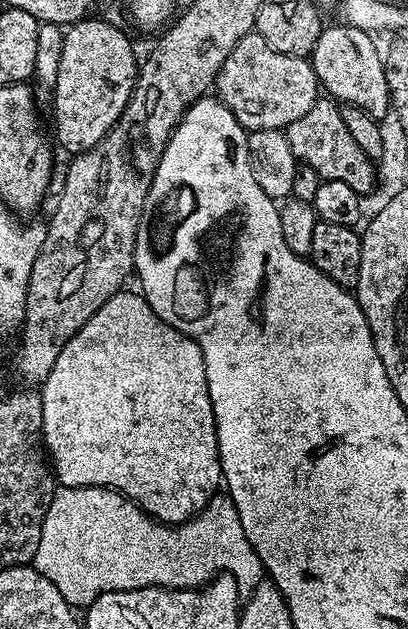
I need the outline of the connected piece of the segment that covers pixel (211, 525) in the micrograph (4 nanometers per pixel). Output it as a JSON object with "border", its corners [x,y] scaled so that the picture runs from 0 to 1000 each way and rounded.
{"border":[[[147,774],[140,779],[137,787],[123,797],[123,809],[108,824],[103,854],[93,860],[83,900],[93,911],[103,911],[103,917],[113,917],[113,924],[123,924],[123,930],[132,930],[132,936],[142,936],[142,943],[152,943],[152,949],[179,968],[213,968],[250,943],[270,943],[272,940],[306,940],[309,936],[338,936],[341,933],[478,936],[500,932],[500,928],[515,925],[515,922],[529,919],[542,911],[569,914],[583,930],[591,948],[608,949],[615,948],[620,936],[640,927],[652,914],[650,905],[637,895],[632,879],[623,879],[613,860],[603,860],[603,846],[593,841],[593,827],[583,822],[583,809],[574,809],[574,797],[561,793],[556,785],[532,784],[522,787],[515,798],[485,817],[471,820],[468,825],[451,831],[414,836],[407,831],[382,830],[338,801],[326,800],[321,793],[311,793],[309,789],[275,779],[270,774]]]}

